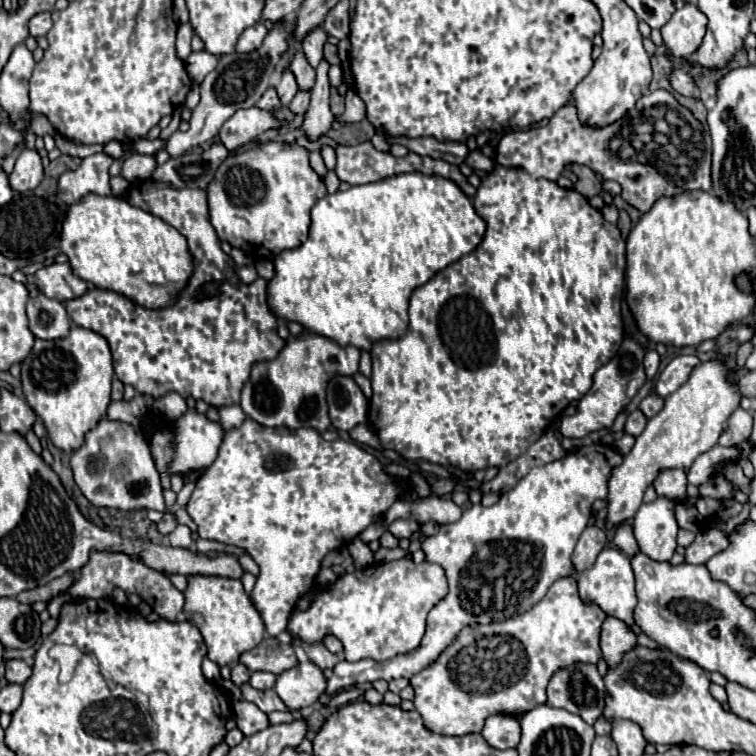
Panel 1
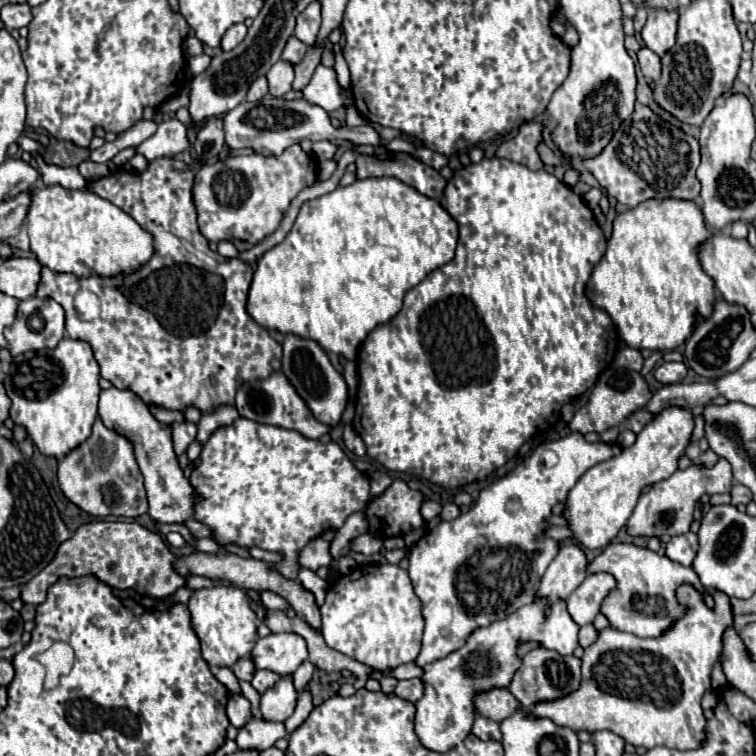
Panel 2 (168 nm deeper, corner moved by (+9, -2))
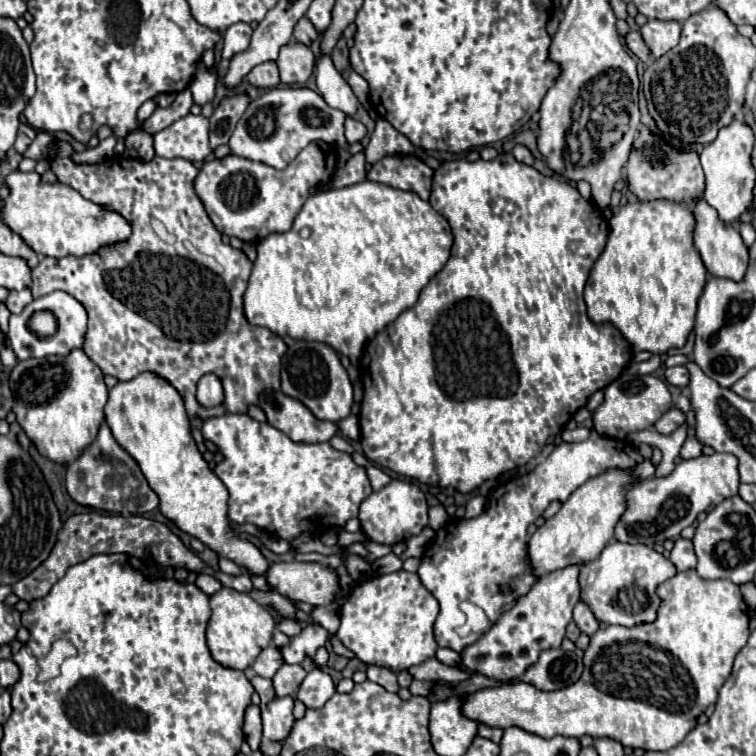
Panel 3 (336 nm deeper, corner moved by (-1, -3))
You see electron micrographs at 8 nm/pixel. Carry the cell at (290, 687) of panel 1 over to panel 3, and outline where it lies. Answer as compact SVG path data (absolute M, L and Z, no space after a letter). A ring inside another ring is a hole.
M293 696L273 698L267 708L263 710L263 738L269 740L285 740L291 732L295 718L293 718Z

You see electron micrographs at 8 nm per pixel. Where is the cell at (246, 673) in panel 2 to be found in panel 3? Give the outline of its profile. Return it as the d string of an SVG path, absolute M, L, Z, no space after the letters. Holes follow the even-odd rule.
M269 646L257 656L257 660L253 662L253 670L263 678L273 678L281 664L283 660L279 660L279 650L275 646Z

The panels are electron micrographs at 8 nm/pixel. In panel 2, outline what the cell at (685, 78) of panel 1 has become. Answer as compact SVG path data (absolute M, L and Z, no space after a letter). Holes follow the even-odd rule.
M641 47L637 51L637 59L639 59L639 67L641 67L645 79L649 83L653 83L661 73L661 59L657 55L653 55L653 51L649 51L647 47Z

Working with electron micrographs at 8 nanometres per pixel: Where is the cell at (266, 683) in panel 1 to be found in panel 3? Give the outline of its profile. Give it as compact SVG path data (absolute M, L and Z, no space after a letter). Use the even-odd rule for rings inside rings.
M283 664L277 670L277 674L273 676L273 686L275 686L277 696L295 696L297 688L301 686L305 676L307 676L307 672L303 670L303 666Z

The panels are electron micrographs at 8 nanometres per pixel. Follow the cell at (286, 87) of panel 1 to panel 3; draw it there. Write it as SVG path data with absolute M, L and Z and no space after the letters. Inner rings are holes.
M291 42L279 54L277 68L279 68L279 74L281 74L281 82L285 86L303 84L315 68L315 54L309 46Z

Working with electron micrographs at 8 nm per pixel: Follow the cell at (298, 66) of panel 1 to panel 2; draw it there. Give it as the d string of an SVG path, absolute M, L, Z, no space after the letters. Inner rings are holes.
M293 35L293 37L287 41L285 49L283 49L283 59L289 61L289 63L293 63L293 65L297 65L297 63L303 59L305 51L307 51L307 45L301 43L301 41Z

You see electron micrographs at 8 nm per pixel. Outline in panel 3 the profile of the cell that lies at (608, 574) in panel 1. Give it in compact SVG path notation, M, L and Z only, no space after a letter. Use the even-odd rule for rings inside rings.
M581 600L581 602L577 602L577 606L575 606L575 610L573 610L573 620L577 622L577 626L581 628L581 632L585 632L585 634L595 634L597 630L599 630L599 620L595 618L595 614L591 612L591 608Z

